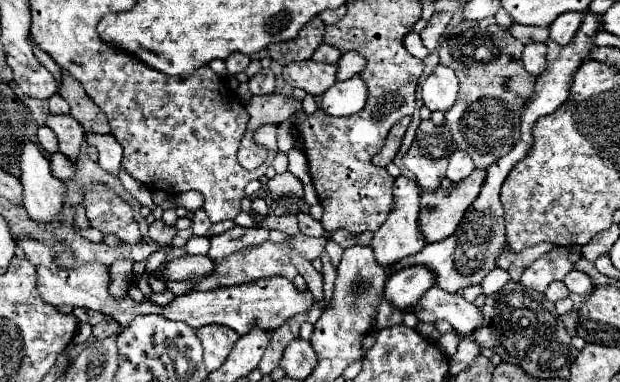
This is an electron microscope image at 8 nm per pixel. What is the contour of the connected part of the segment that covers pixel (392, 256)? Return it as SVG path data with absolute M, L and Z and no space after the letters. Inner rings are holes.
M397 177L393 185L393 209L389 211L385 223L373 233L371 247L375 249L375 259L379 265L389 267L401 261L407 255L415 255L425 247L425 241L421 239L419 227L417 227L417 217L419 217L419 187L413 179L409 177Z

